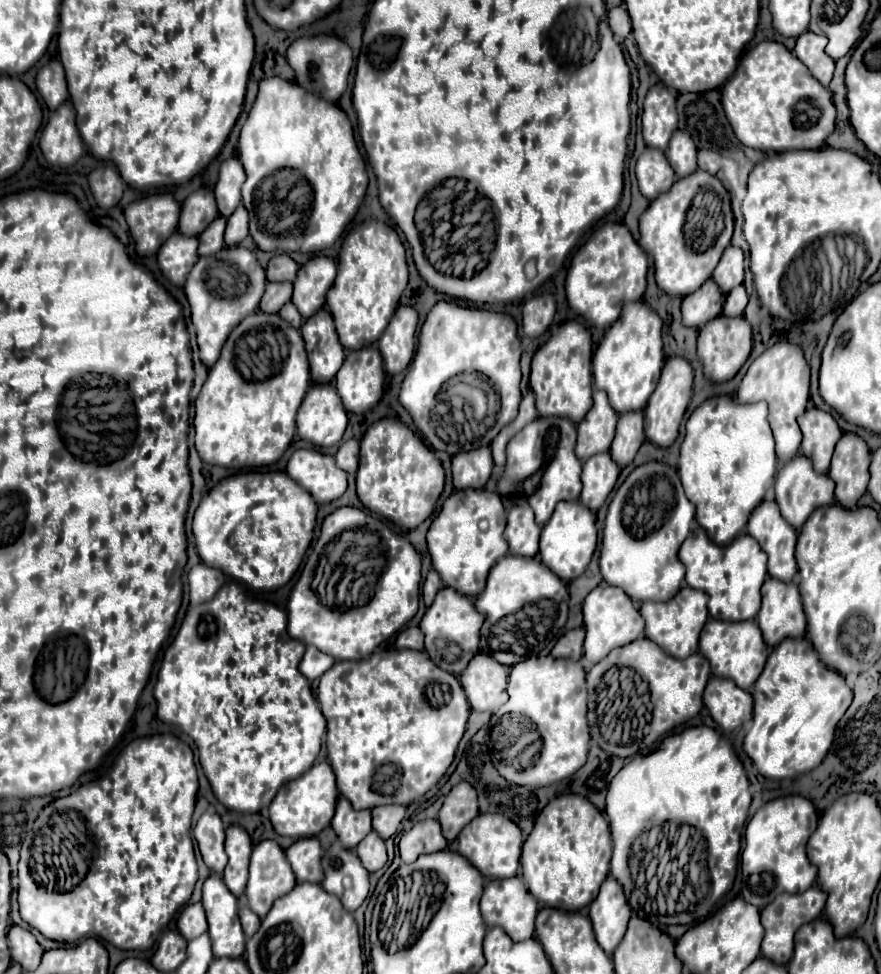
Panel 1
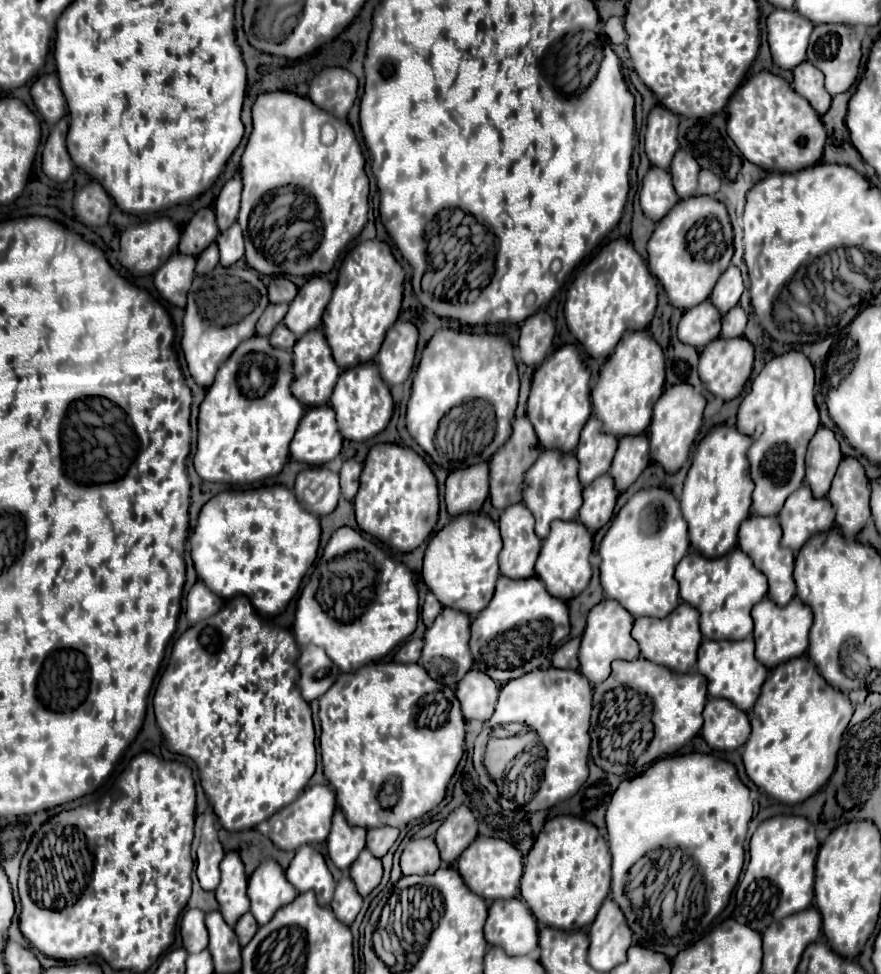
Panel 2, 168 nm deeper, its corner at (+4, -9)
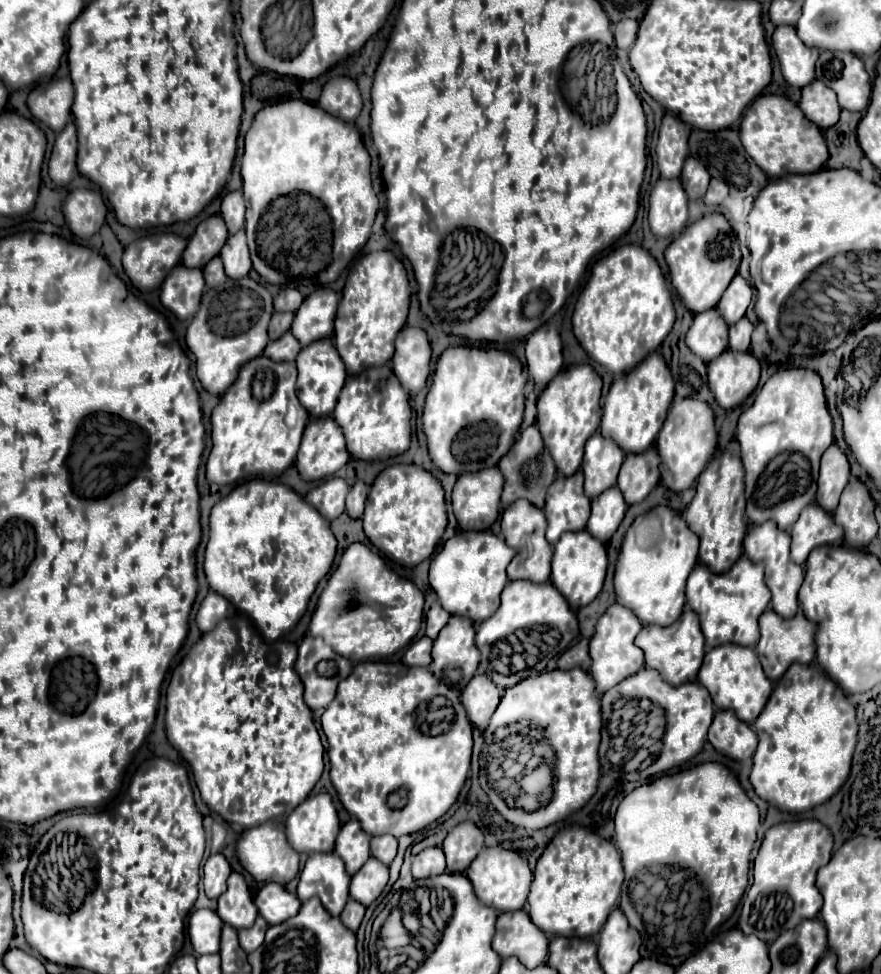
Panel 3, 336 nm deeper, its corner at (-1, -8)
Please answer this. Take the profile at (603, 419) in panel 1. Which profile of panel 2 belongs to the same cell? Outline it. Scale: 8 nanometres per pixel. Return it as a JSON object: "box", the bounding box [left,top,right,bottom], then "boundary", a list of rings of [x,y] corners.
{"box":[576,416,618,486],"boundary":[[[590,416],[580,434],[580,444],[576,448],[576,458],[580,462],[580,482],[582,486],[590,484],[590,480],[608,472],[618,438],[602,432],[602,424],[598,424],[596,416]]]}

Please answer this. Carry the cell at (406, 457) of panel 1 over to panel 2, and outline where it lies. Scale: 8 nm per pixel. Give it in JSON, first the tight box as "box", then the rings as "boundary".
{"box":[354,444,438,552],"boundary":[[[376,444],[364,460],[354,508],[358,526],[364,532],[394,550],[410,552],[430,536],[438,522],[438,486],[434,472],[424,458],[408,446]]]}

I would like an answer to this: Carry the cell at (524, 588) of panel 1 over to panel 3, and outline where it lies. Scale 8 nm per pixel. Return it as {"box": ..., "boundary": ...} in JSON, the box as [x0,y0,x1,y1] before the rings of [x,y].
{"box":[475,581,577,685],"boundary":[[[511,581],[503,589],[499,611],[477,627],[475,645],[479,651],[495,643],[489,657],[481,657],[479,673],[487,671],[489,659],[489,669],[493,667],[491,671],[507,677],[507,681],[511,679],[511,683],[515,685],[535,673],[545,671],[547,663],[555,659],[559,651],[565,651],[577,635],[577,617],[563,599],[563,595],[559,595],[559,591],[551,587],[551,583],[535,585],[531,581]]]}

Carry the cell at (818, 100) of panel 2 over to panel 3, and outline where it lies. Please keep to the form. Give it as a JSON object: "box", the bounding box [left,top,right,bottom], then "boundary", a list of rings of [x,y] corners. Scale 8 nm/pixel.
{"box":[801,79,841,129],"boundary":[[[819,79],[801,91],[801,111],[809,121],[813,121],[819,129],[829,129],[839,121],[841,107],[837,103],[837,95]]]}

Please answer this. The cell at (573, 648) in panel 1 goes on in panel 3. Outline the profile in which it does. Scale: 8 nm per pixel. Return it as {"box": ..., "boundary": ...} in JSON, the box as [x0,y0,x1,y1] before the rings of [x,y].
{"box":[557,639,591,671],"boundary":[[[581,639],[577,645],[569,647],[557,661],[559,669],[573,669],[581,667],[583,671],[589,671],[591,667],[591,657],[589,657],[589,641]]]}

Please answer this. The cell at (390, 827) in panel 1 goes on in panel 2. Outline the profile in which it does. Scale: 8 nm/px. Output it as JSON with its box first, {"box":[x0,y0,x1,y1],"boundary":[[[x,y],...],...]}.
{"box":[366,826,400,858],"boundary":[[[392,826],[370,828],[370,830],[368,830],[368,838],[366,838],[366,848],[368,848],[374,856],[382,858],[382,856],[390,850],[390,846],[396,842],[398,834],[400,834],[400,830],[398,830],[398,828],[392,828]]]}

